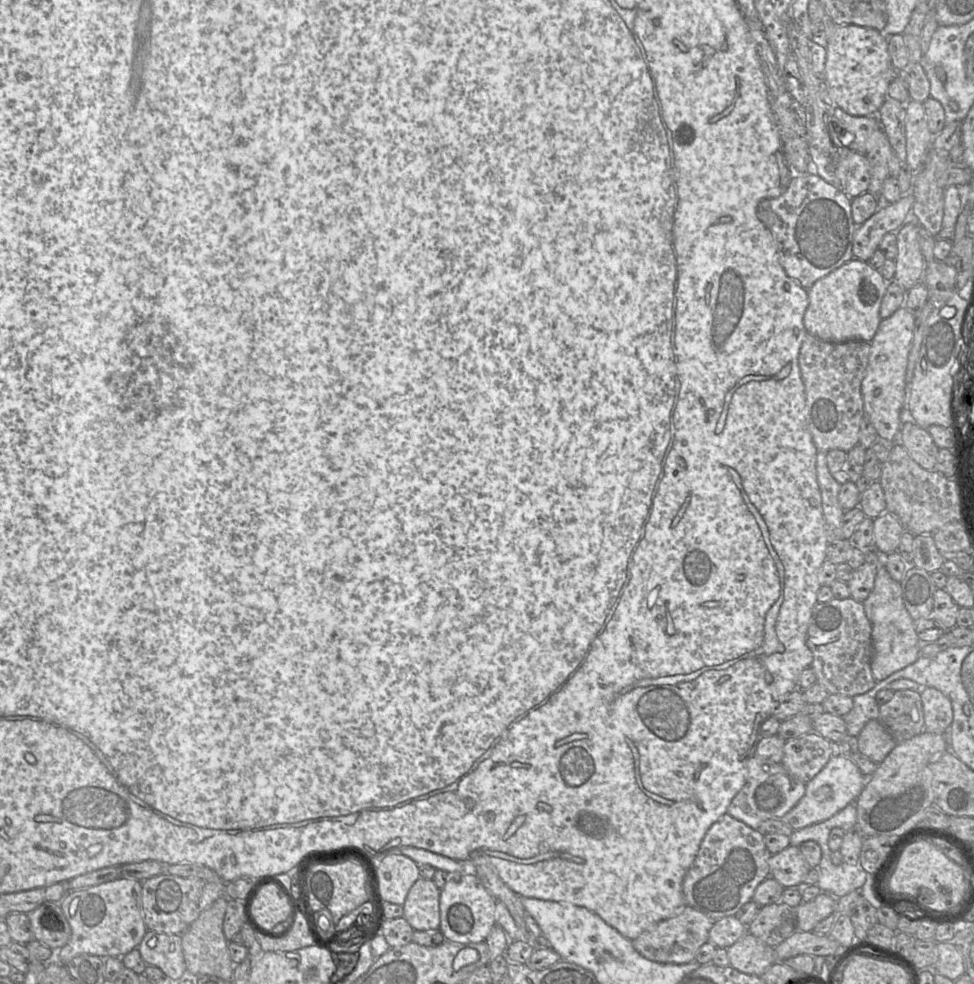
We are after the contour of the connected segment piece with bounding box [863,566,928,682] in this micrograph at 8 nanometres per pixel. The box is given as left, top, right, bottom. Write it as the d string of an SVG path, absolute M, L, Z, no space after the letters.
M883 566L879 568L874 587L863 605L872 626L871 670L878 682L916 662L920 657L921 645L928 643L922 643L917 635L916 620L905 608L900 582L893 580Z

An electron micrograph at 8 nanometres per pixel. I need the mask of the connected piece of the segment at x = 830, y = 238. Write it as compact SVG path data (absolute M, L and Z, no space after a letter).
M805 173L790 174L788 185L781 195L759 203L757 216L775 238L780 265L805 289L854 258L852 238L858 225L852 218L851 201L849 196L818 174Z

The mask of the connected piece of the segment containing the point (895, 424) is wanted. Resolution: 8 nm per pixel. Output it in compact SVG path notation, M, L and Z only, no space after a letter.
M900 307L891 316L882 319L870 343L868 365L861 383L861 394L864 404L864 414L875 428L880 439L897 441L901 429L901 411L906 397L906 369L908 356L912 348L915 330L915 311Z

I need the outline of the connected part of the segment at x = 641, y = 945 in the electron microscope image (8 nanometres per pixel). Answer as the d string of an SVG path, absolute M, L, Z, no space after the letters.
M685 906L679 913L659 922L632 939L635 950L648 960L659 963L684 964L695 959L698 949L708 942L714 922L696 909Z

